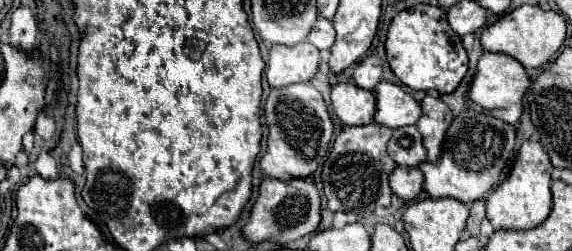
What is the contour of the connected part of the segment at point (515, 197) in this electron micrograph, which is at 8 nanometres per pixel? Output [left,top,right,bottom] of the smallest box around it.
[487,141,551,229]

